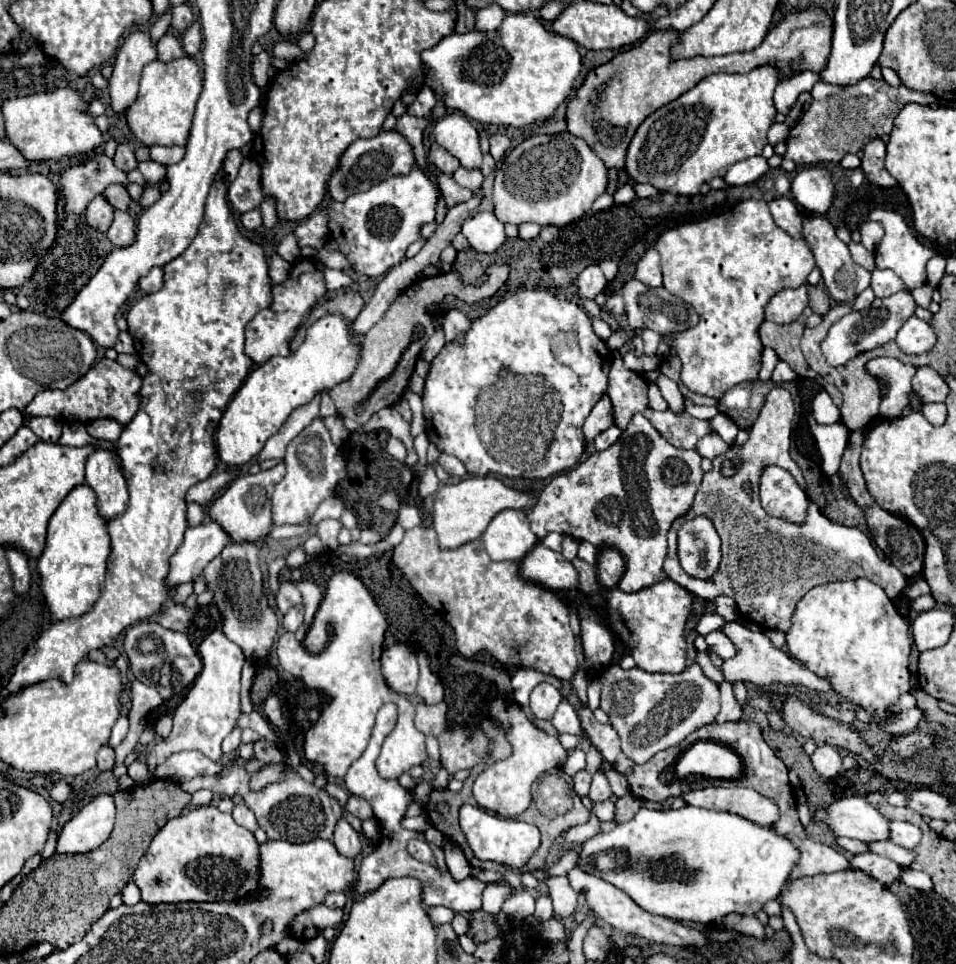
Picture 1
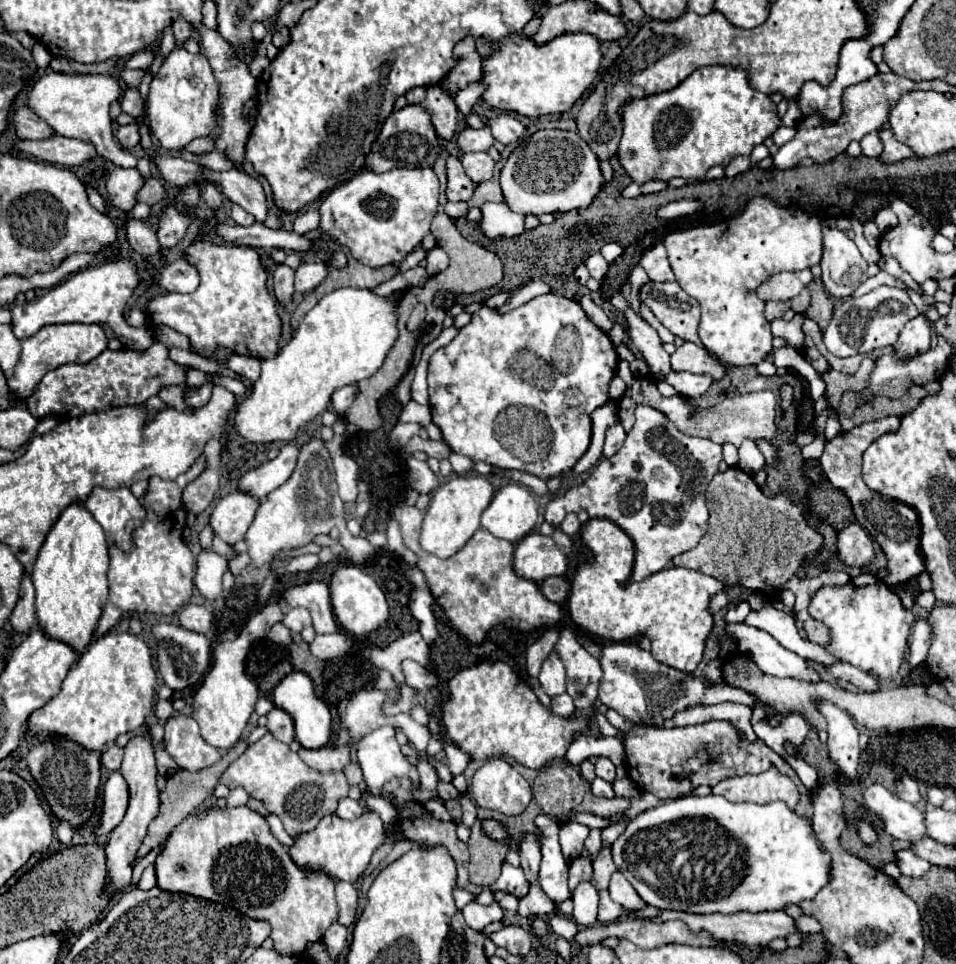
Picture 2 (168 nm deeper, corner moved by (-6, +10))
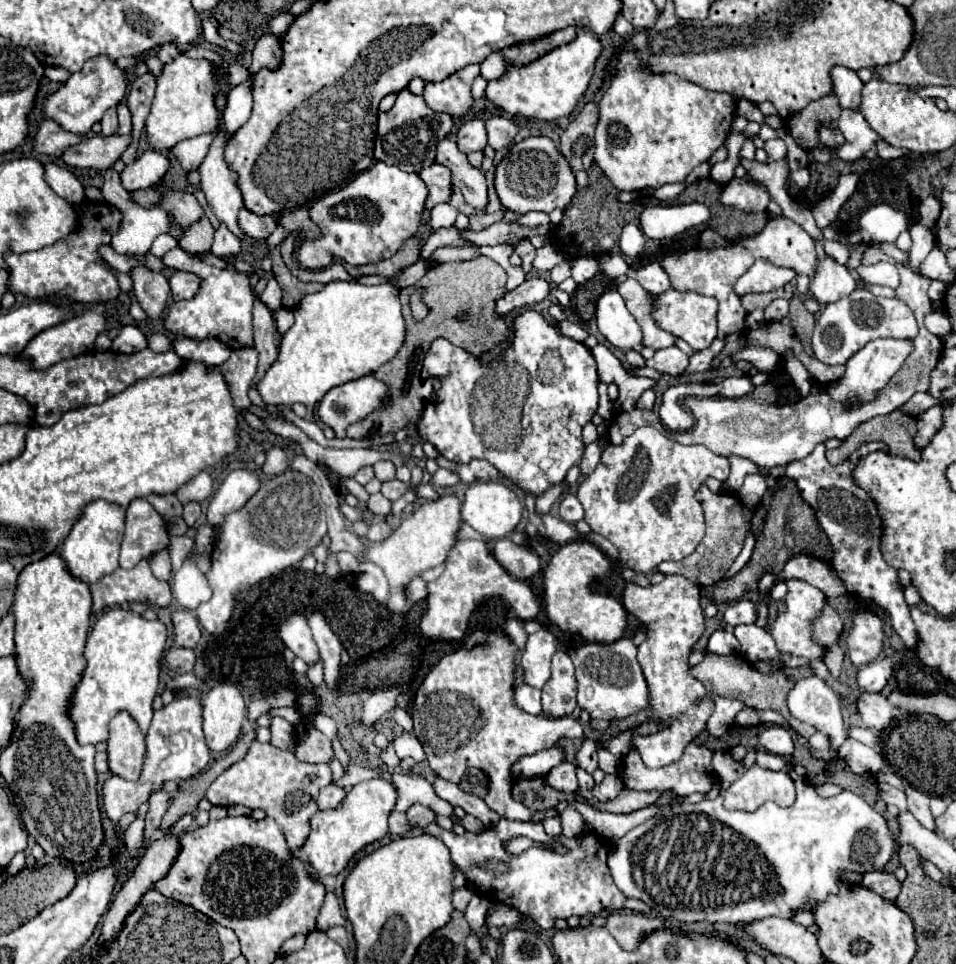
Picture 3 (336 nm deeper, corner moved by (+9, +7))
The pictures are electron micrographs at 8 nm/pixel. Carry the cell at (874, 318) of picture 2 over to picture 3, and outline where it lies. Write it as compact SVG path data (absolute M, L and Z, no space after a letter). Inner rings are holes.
M854 290L850 296L822 308L812 336L814 356L824 364L844 364L864 344L876 338L912 340L918 334L914 312L898 298L880 298L868 290Z

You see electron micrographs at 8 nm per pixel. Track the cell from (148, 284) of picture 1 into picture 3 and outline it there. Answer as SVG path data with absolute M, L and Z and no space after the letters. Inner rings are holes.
M176 270L170 278L170 288L172 288L174 300L190 300L192 296L196 296L200 288L200 278L196 274Z

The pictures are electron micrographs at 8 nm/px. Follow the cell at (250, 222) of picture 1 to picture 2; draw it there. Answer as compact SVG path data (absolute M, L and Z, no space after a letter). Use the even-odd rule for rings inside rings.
M233 205L231 219L233 219L237 225L241 225L241 227L249 227L249 225L257 223L255 217L251 217L251 213L247 213L247 211L245 211L243 207L239 207L239 205Z

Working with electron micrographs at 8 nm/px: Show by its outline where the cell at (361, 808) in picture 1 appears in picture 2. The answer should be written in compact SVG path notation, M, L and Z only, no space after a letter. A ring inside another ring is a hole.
M349 763L349 767L345 769L345 777L347 777L349 785L361 785L361 781L363 781L363 773L357 763Z

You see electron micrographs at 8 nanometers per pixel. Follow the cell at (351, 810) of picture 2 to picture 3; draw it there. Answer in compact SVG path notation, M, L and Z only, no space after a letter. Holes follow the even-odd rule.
M330 784L328 788L322 788L320 790L320 796L318 796L318 806L320 810L328 810L328 808L336 808L342 800L344 800L346 792L336 786L336 784Z

